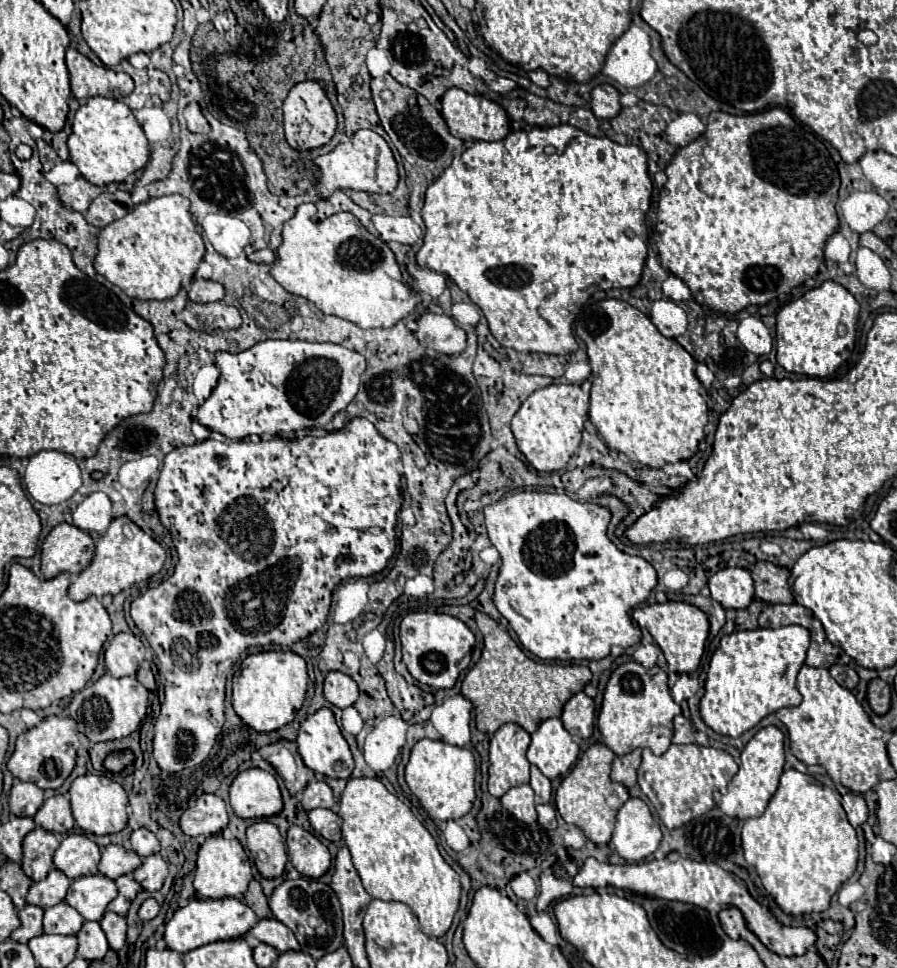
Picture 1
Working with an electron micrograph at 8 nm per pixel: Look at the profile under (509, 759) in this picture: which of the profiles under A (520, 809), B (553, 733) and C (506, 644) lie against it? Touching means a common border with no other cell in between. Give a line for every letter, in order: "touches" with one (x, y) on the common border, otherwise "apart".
A: touches (513, 786)
B: touches (527, 749)
C: touches (515, 724)

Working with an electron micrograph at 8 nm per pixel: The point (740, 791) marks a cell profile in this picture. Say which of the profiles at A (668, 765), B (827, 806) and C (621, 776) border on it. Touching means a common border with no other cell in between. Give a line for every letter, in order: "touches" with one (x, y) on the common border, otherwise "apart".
A: touches (730, 780)
B: touches (768, 802)
C: apart

